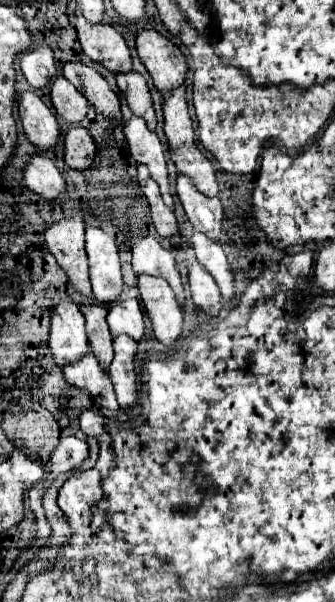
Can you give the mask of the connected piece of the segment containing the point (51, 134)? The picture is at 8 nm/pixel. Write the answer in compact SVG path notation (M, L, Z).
M30 90L20 92L18 100L18 114L22 120L22 128L28 140L40 148L48 150L58 142L60 128L52 114L52 110L42 102L42 98Z

